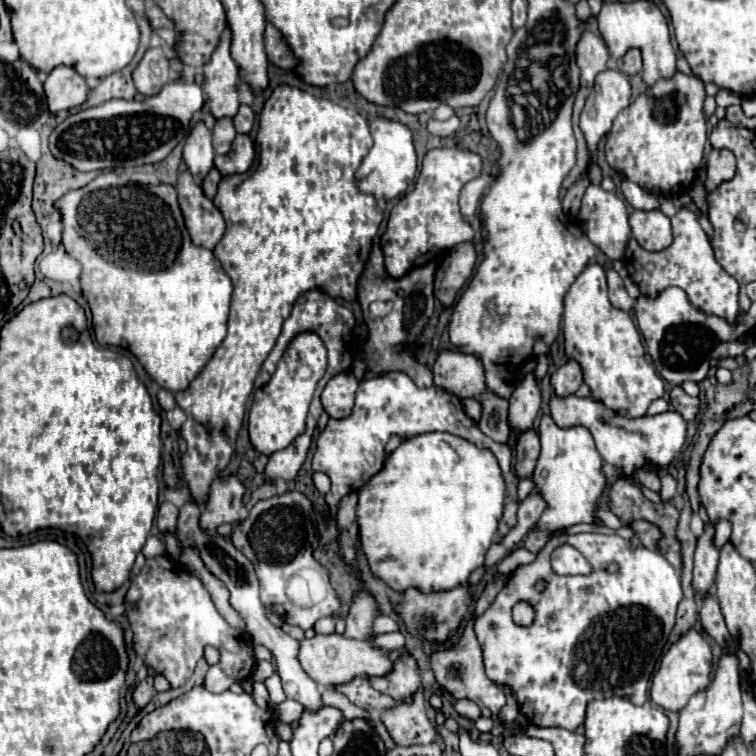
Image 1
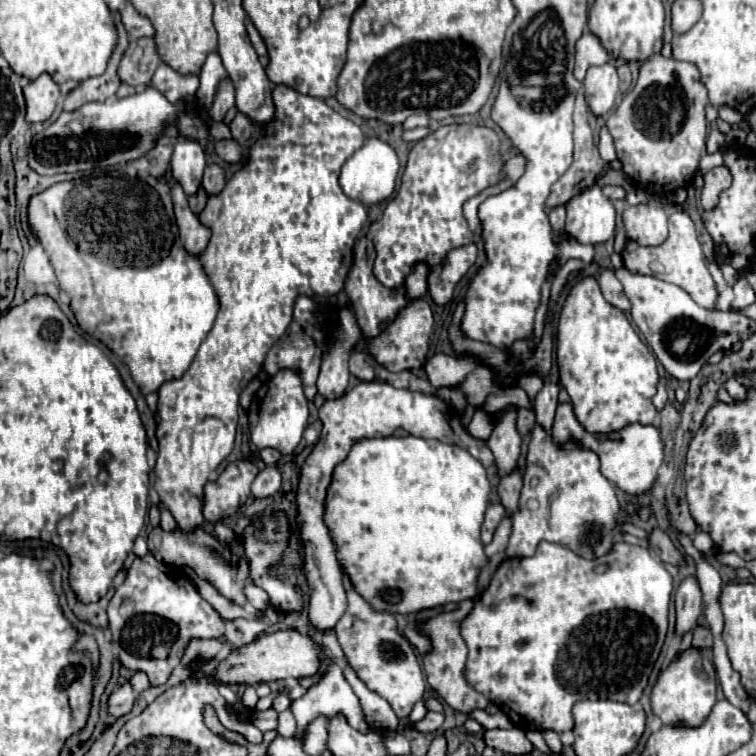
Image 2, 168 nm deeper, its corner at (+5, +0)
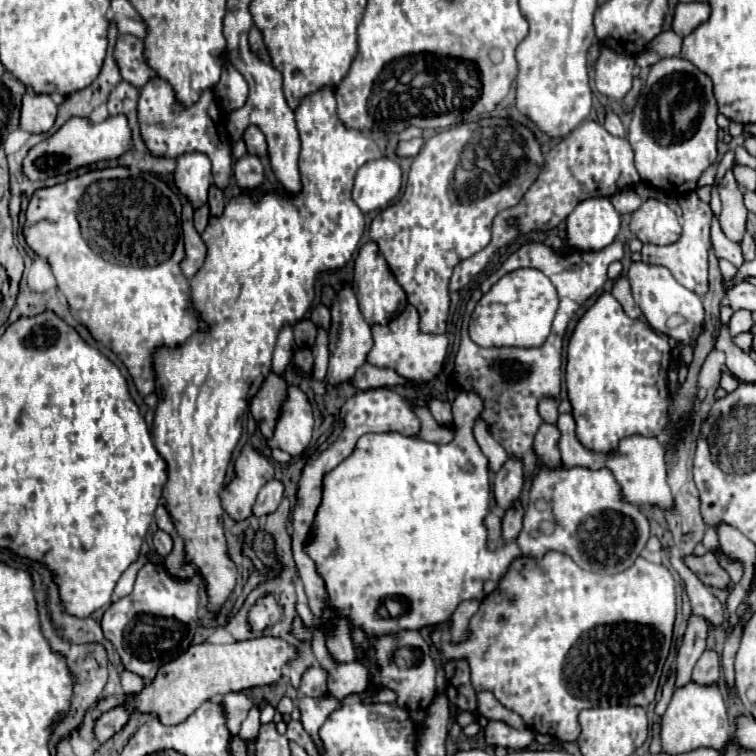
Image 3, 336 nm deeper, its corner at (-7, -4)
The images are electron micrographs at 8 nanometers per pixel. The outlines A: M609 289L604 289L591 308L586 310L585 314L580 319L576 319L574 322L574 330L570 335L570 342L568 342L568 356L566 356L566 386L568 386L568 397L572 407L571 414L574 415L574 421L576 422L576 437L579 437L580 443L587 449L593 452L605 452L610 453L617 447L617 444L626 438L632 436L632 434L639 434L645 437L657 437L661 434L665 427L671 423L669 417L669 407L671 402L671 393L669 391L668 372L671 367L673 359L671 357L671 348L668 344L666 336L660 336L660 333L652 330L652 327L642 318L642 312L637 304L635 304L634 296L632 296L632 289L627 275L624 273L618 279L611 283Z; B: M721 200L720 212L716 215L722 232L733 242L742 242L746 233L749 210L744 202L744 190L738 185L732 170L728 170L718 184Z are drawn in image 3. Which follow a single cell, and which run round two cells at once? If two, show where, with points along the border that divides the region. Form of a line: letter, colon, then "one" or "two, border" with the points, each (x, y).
A: two, border (609, 288), (610, 293), (630, 317), (641, 318)
B: one

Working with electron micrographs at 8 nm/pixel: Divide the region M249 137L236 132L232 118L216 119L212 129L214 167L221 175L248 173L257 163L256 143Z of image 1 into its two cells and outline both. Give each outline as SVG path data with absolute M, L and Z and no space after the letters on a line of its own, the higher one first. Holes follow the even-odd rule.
M232 118L216 119L212 129L212 143L215 155L227 155L237 135Z
M238 134L227 155L215 155L214 167L221 175L248 173L257 163L256 143L249 137L247 134Z

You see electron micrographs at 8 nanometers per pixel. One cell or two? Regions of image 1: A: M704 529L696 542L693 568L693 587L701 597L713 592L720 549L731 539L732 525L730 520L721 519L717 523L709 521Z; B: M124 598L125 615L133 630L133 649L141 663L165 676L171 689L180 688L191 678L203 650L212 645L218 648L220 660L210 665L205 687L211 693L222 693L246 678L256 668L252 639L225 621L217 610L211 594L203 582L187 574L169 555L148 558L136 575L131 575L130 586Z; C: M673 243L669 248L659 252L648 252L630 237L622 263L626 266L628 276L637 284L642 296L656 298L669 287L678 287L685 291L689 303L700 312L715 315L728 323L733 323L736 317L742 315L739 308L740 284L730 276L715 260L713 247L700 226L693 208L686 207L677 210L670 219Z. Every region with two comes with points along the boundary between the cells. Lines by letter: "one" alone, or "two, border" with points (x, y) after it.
A: two, border (716, 523), (713, 539), (714, 544), (719, 549)
B: one
C: one

